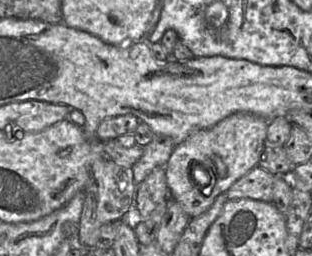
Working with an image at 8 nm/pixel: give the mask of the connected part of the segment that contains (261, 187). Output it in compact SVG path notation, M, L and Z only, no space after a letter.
M255 167L237 180L226 192L228 200L250 198L273 203L276 176L261 167Z

